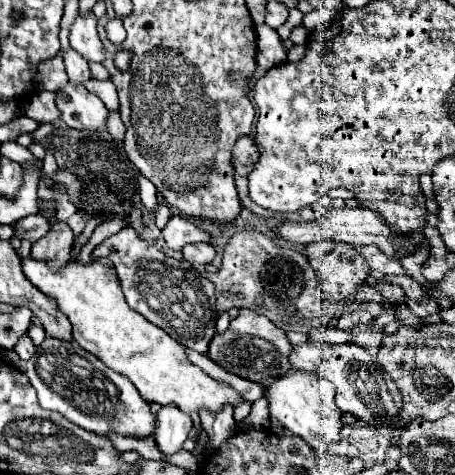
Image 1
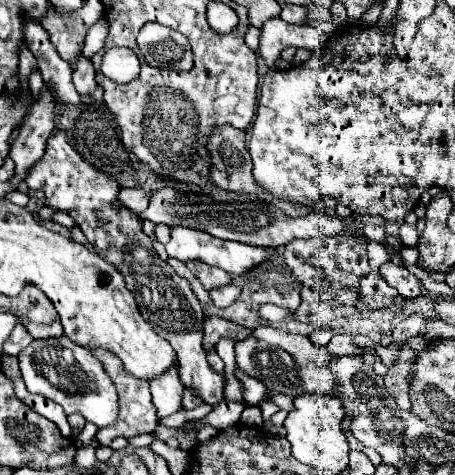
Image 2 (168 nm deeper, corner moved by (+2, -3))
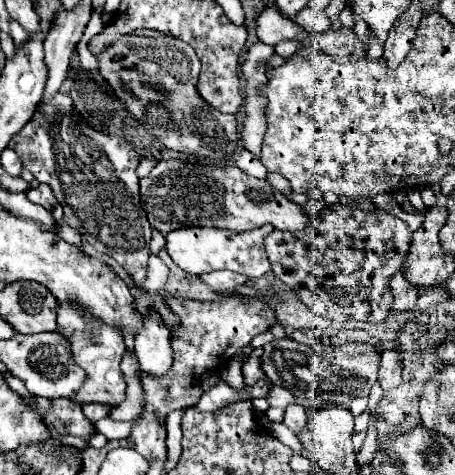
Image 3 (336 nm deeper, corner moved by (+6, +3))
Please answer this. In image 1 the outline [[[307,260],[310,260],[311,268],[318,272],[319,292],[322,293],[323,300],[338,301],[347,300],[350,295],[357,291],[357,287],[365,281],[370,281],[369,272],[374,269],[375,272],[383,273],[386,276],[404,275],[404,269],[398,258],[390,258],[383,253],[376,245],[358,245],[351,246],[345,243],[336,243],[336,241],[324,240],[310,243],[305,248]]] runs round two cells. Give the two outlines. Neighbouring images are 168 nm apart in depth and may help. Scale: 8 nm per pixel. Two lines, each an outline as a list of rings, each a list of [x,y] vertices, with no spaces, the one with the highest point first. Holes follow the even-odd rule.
[[[324,240],[310,243],[305,248],[307,260],[310,260],[311,268],[318,272],[319,292],[323,300],[338,301],[347,300],[350,295],[357,291],[357,287],[365,281],[370,281],[370,266],[366,260],[360,257],[359,252],[353,246],[336,241]]]
[[[376,245],[353,246],[359,252],[360,257],[366,260],[367,265],[375,272],[383,273],[386,276],[404,275],[404,269],[398,258],[390,258],[383,253]]]

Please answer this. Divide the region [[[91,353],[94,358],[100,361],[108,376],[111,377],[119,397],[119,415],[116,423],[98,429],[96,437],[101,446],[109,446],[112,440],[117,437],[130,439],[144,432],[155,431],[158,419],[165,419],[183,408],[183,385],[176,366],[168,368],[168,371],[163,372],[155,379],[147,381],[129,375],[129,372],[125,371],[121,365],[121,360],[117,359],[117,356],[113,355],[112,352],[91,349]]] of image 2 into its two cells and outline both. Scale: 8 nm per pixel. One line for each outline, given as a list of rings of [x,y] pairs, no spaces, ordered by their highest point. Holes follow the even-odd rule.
[[[91,349],[94,358],[100,361],[102,367],[108,376],[111,377],[112,382],[116,385],[116,390],[119,397],[119,415],[116,419],[116,423],[109,425],[109,427],[102,427],[98,429],[97,440],[99,440],[101,446],[109,446],[112,440],[117,437],[132,438],[138,434],[152,432],[157,428],[157,410],[153,407],[152,397],[150,395],[150,389],[147,380],[136,379],[129,375],[129,372],[125,371],[121,365],[121,360],[117,359],[117,356],[112,352]]]
[[[176,366],[168,368],[168,371],[149,380],[148,385],[158,419],[165,419],[183,408],[183,385]]]

